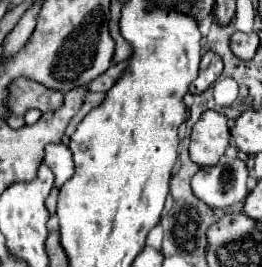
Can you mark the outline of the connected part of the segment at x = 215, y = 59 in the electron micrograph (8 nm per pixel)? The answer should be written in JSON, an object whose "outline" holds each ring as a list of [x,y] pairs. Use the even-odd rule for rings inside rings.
{"outline":[[[205,52],[201,58],[201,68],[199,68],[199,76],[191,82],[189,92],[191,94],[201,94],[203,90],[207,90],[219,76],[223,70],[223,60],[219,54],[215,52]]]}

